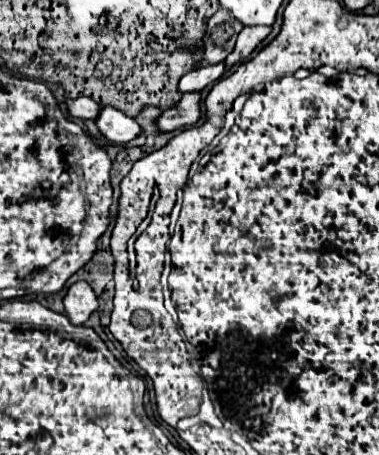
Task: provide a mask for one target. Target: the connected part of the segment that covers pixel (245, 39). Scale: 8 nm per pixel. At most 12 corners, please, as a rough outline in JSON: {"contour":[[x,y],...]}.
{"contour":[[263,26],[243,28],[225,68],[243,62],[271,32]]}

